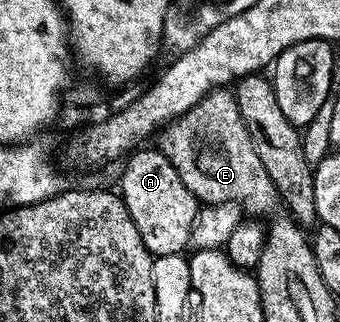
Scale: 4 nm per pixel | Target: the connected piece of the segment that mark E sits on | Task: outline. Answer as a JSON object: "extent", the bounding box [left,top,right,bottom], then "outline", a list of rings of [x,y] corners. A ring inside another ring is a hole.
{"extent":[157,89,283,217],"outline":[[[219,89],[209,91],[207,95],[188,113],[184,113],[178,119],[166,124],[157,132],[157,150],[172,161],[176,173],[180,173],[180,181],[188,185],[199,204],[217,205],[220,203],[236,203],[247,216],[262,217],[260,215],[274,215],[283,206],[282,196],[279,195],[272,177],[268,177],[268,169],[260,161],[256,153],[256,145],[252,145],[252,137],[248,137],[248,129],[244,125],[244,117],[240,117],[238,102],[234,91],[230,89]]]}

